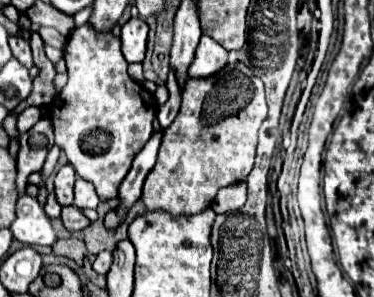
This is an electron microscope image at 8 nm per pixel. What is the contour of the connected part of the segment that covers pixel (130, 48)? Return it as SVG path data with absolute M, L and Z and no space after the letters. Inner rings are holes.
M131 18L121 28L121 50L127 62L143 62L147 46L147 24L141 18Z

